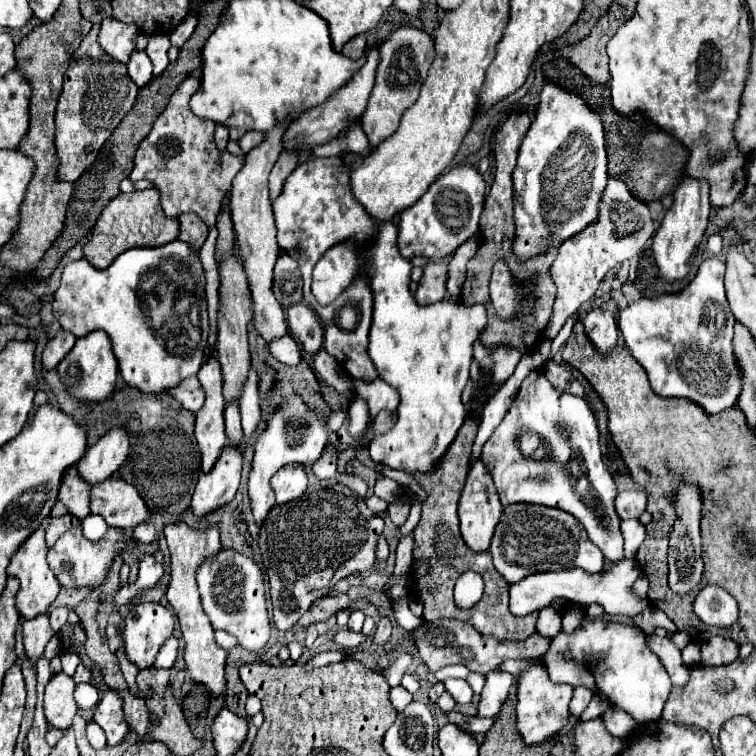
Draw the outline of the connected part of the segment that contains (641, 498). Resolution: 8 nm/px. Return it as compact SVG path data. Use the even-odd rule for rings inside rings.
M643 490L639 492L619 492L615 498L615 512L621 520L627 518L639 518L641 512L645 510L647 504L647 494Z

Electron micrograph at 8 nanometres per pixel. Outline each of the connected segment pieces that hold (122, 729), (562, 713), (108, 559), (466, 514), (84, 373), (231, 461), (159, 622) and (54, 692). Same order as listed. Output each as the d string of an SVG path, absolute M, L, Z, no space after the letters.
M117 690L103 692L101 700L95 706L93 720L103 728L107 736L107 746L117 746L131 732L129 722L123 712L123 696Z
M533 662L527 666L527 670L519 672L517 676L517 732L523 738L527 746L543 744L551 738L555 738L561 728L565 728L571 720L569 714L569 700L573 696L573 688L567 684L553 684L543 668L543 664Z
M77 524L55 542L55 546L47 554L47 562L49 562L51 570L55 572L59 586L63 586L63 588L99 588L105 582L107 572L111 570L111 564L115 562L115 558L123 552L133 552L137 546L139 546L139 540L123 528L107 528L107 534L101 540L93 542L83 536L81 524Z
M479 460L479 462L475 462L471 466L469 476L467 476L467 482L465 482L465 488L463 488L463 494L461 494L461 500L459 500L461 536L463 536L465 544L473 552L483 552L483 550L489 548L491 538L493 538L493 532L495 532L495 526L497 526L499 518L501 518L501 512L503 512L503 506L499 502L499 496L497 496L495 486L493 486L491 474L487 472L485 464Z
M95 330L83 338L77 338L71 352L59 362L57 372L61 376L61 382L75 398L95 404L103 402L115 390L115 380L117 380L117 358L111 350L109 336L103 330Z
M227 446L223 450L223 456L215 462L213 470L209 474L199 476L191 500L191 510L199 520L215 512L217 508L229 504L235 498L239 490L241 460L243 460L241 450Z
M137 604L129 610L121 632L129 662L133 662L139 670L151 668L159 648L173 634L173 626L173 612L163 604Z
M65 672L55 674L45 688L45 716L53 728L67 730L73 716L77 714L77 704L73 698L75 682Z

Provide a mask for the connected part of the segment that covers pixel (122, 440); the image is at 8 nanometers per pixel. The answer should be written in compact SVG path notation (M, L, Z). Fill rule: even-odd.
M113 428L95 446L91 446L85 458L77 464L79 476L87 484L97 484L113 476L129 454L129 438L123 428Z

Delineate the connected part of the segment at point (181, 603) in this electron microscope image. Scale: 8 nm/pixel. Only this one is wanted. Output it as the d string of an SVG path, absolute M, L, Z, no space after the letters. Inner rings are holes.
M177 522L171 526L165 526L165 540L169 546L169 554L171 554L171 584L167 588L167 602L179 618L179 626L181 626L181 634L183 634L183 642L185 642L187 670L197 684L203 684L211 692L211 696L225 698L225 692L227 692L227 680L225 680L227 652L215 644L213 628L211 628L211 622L207 620L207 614L201 608L201 598L199 598L199 590L197 590L197 582L195 582L195 574L197 574L199 566L205 560L217 556L217 552L221 550L219 528L211 526L209 530L199 532L199 530L189 528L183 522Z

